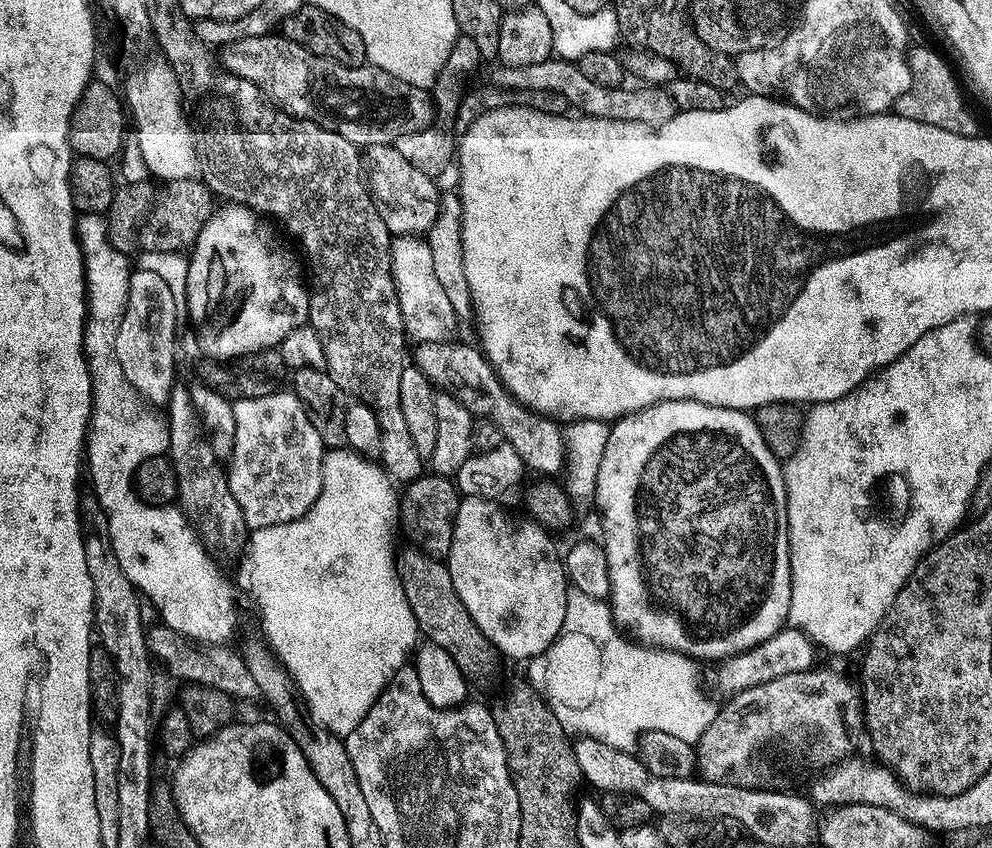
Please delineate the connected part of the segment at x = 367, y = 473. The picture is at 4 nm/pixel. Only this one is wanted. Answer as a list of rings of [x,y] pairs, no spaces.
[[[350,448],[329,449],[323,460],[322,490],[310,506],[310,510],[305,516],[294,522],[255,529],[251,533],[252,541],[248,544],[248,558],[240,564],[240,584],[246,591],[256,595],[256,600],[260,603],[260,612],[264,615],[264,630],[268,634],[267,641],[279,656],[281,663],[291,673],[307,711],[319,727],[326,728],[341,738],[348,736],[356,729],[358,722],[362,722],[362,718],[366,718],[370,706],[374,706],[376,699],[383,694],[391,682],[393,674],[399,668],[405,667],[407,660],[404,659],[407,656],[409,659],[410,653],[418,644],[418,639],[416,640],[418,625],[404,593],[404,586],[400,581],[398,550],[394,548],[394,530],[396,531],[396,527],[399,525],[400,494],[399,491],[396,492],[395,481],[385,471],[383,465],[370,460],[373,459]]]

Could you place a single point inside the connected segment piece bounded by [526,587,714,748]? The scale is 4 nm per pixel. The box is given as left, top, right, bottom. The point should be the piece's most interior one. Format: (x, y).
(578, 676)

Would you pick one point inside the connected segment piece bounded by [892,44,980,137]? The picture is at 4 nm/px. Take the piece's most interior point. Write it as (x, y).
(934, 97)

